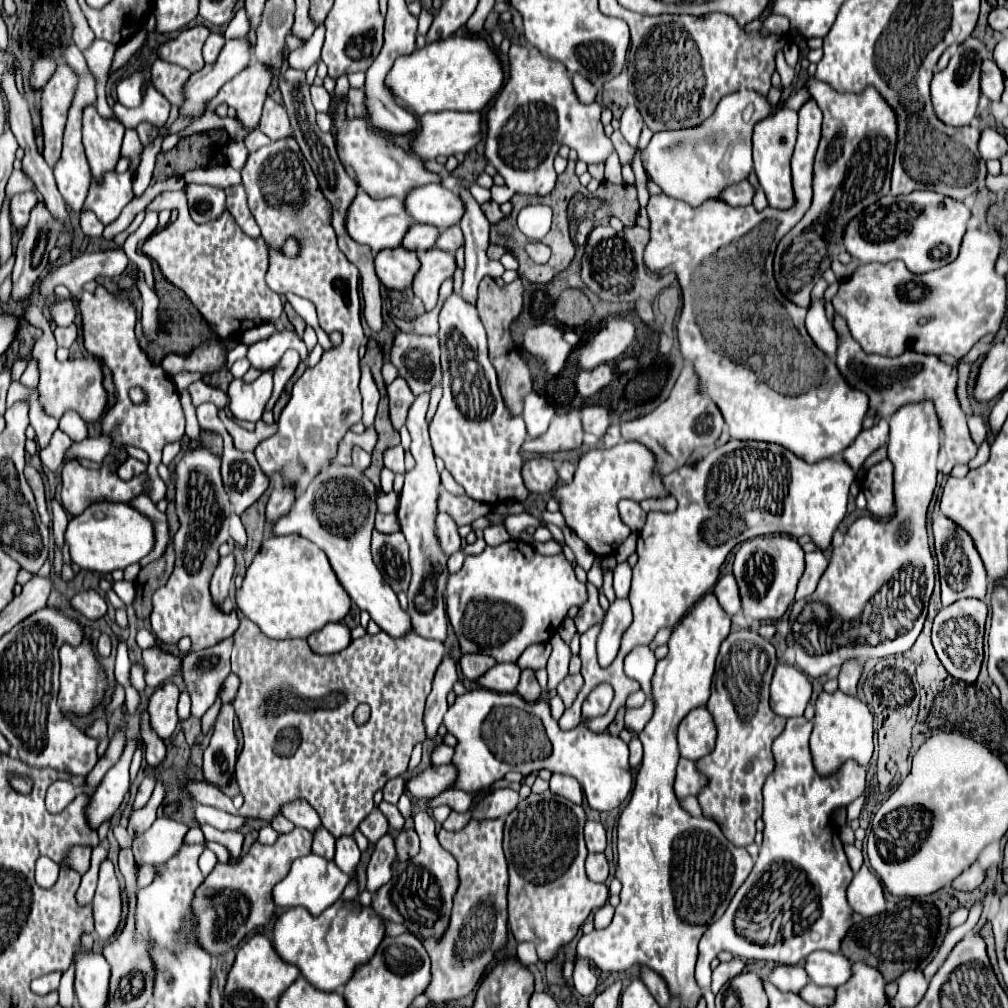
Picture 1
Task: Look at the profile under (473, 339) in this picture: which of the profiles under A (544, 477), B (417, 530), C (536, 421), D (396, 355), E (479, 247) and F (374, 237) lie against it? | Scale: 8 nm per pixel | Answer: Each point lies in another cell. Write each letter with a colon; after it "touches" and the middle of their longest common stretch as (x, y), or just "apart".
A: touches (522, 479)
B: touches (430, 442)
C: touches (524, 426)
D: touches (439, 358)
E: touches (466, 301)
F: apart

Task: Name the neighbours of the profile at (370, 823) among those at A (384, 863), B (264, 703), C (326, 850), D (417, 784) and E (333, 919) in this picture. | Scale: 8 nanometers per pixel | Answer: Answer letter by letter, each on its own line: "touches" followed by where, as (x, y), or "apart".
A: touches (381, 836)
B: touches (365, 818)
C: apart
D: apart
E: apart

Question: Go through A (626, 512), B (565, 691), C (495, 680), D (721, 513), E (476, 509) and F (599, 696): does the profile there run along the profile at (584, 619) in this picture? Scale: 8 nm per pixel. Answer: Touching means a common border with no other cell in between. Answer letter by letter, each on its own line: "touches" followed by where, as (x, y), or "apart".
A: apart
B: apart
C: apart
D: touches (590, 628)
E: apart
F: apart

